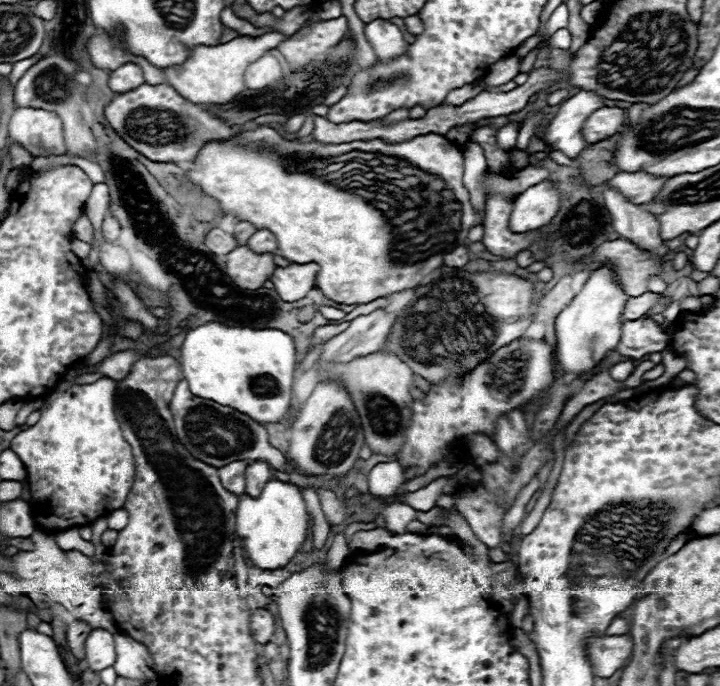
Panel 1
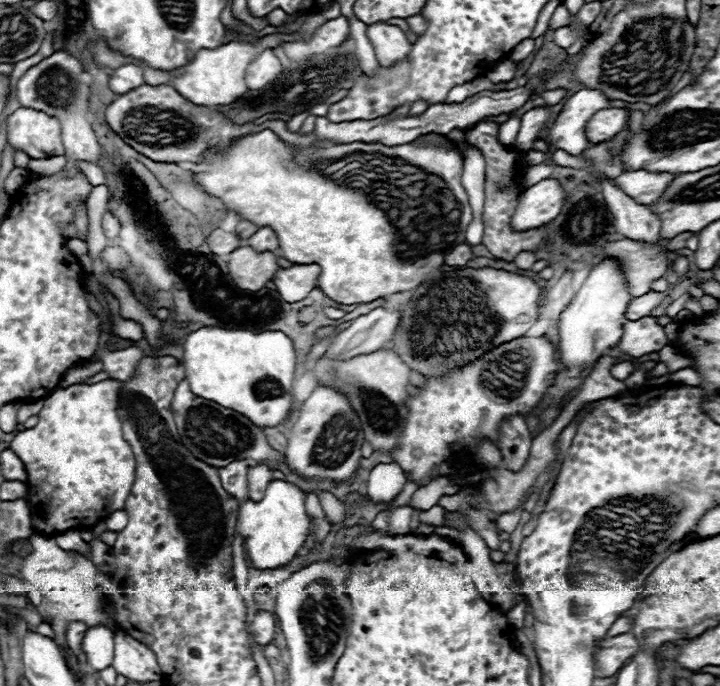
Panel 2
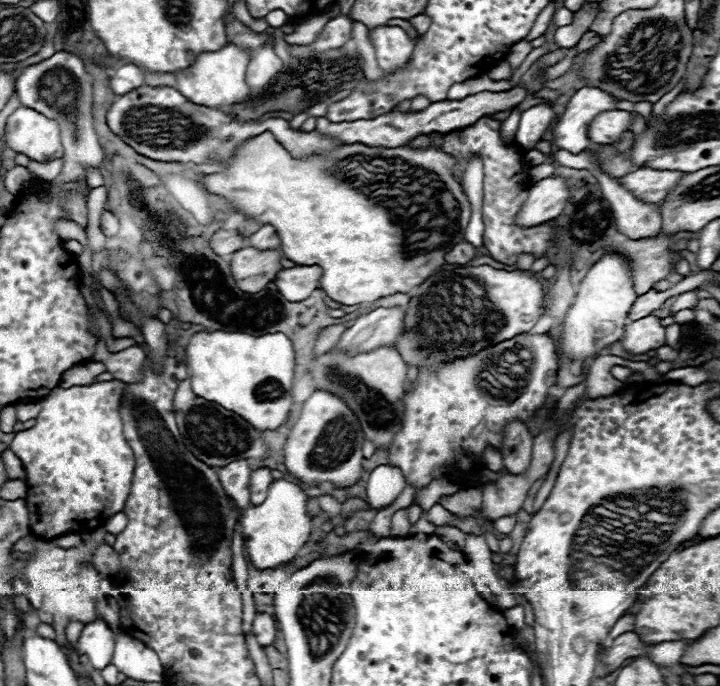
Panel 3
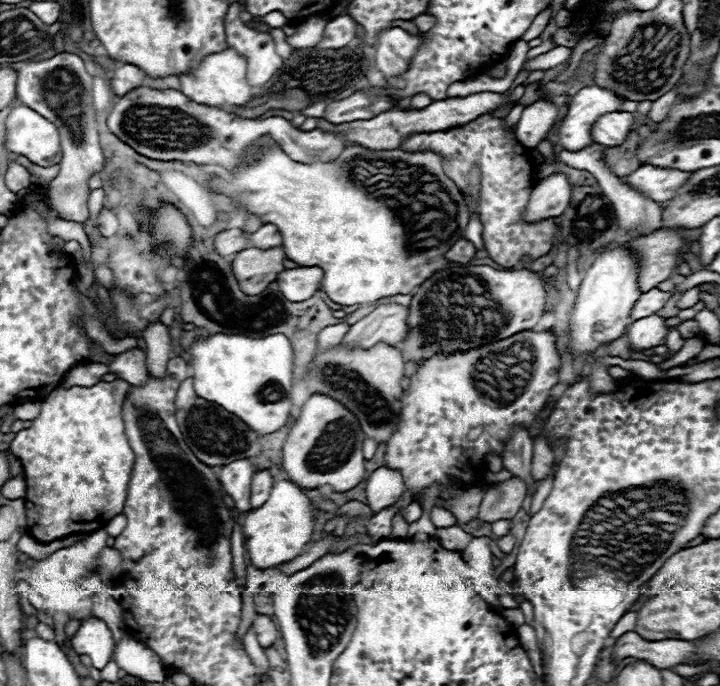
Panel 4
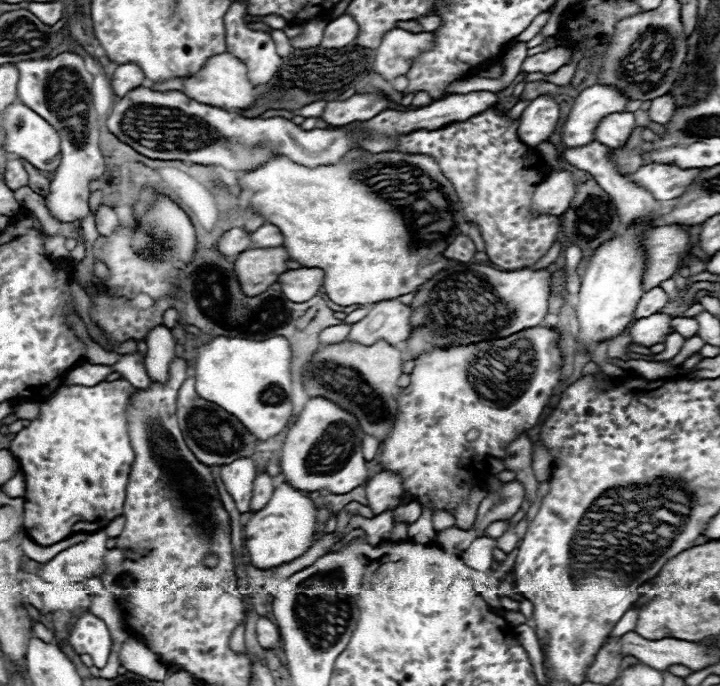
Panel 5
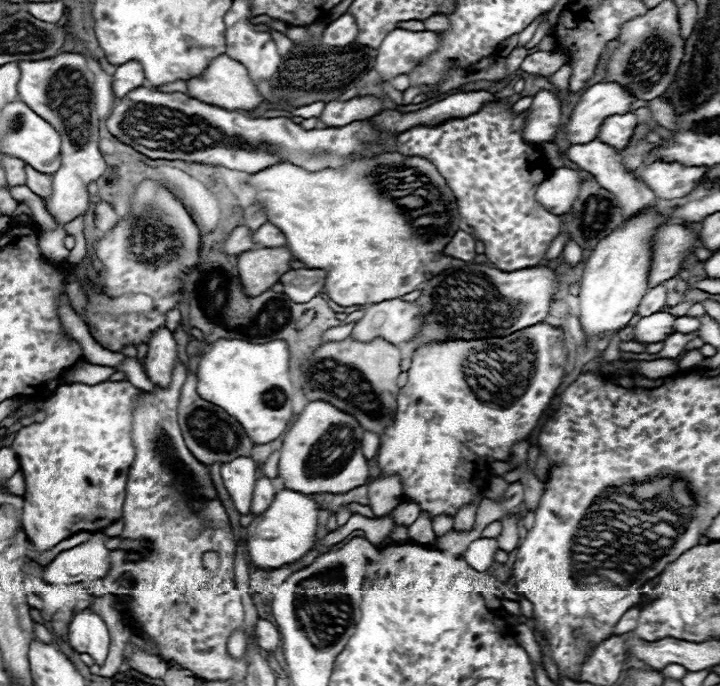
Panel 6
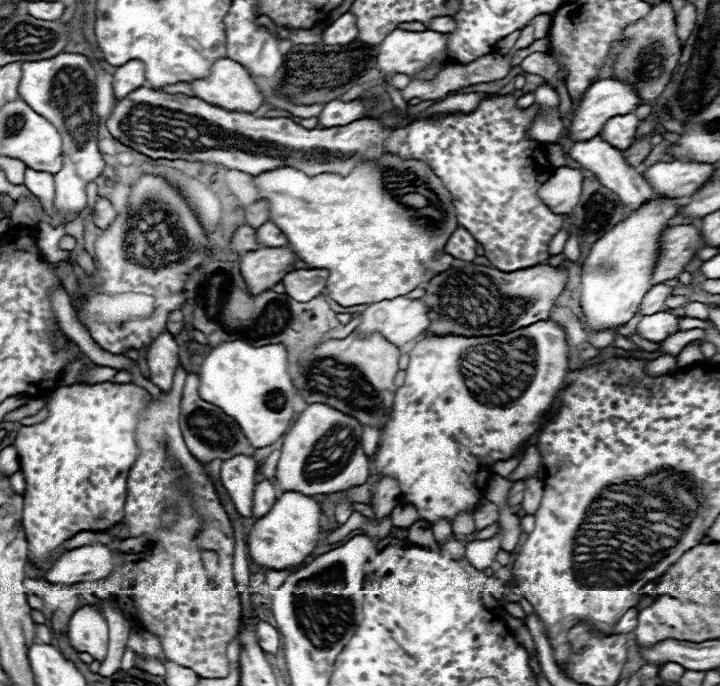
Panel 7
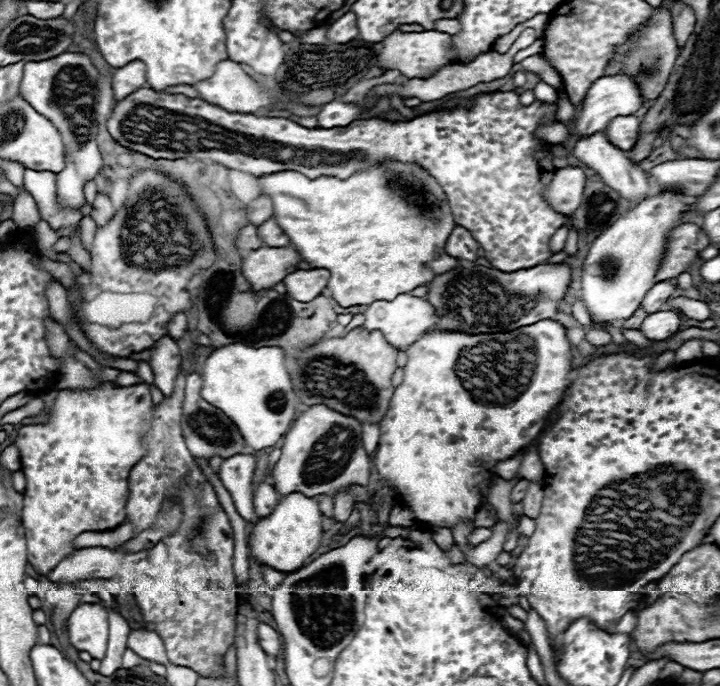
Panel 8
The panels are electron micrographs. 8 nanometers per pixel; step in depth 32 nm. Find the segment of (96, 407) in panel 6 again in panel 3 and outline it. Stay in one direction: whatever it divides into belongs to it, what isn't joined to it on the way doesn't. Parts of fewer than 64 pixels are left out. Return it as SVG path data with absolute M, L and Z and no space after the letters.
M108 380L90 386L72 386L66 390L54 388L42 400L42 412L38 414L36 424L18 432L10 442L10 450L22 460L26 472L26 506L32 534L52 540L66 532L94 530L124 508L134 476L134 454L122 434L122 420L118 414L124 386L126 384L120 380Z

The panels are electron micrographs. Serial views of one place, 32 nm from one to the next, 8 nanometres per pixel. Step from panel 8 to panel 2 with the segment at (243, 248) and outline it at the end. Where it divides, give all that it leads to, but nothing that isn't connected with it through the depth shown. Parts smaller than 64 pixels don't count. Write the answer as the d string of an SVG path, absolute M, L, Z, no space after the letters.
M220 228L212 230L212 234L208 236L206 244L208 244L208 248L212 248L212 252L218 254L218 256L228 256L232 250L236 250L236 248L242 246L242 242L240 242L240 238L238 238L236 234L224 232L224 230L220 230Z

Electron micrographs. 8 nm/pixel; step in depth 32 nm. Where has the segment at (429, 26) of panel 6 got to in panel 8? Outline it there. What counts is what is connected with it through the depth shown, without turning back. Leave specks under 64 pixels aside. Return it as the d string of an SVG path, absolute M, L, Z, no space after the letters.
M446 18L446 20L438 20L436 24L434 24L434 28L438 30L438 32L448 32L448 34L456 34L458 30L460 30L460 22L458 20L450 20L450 18Z

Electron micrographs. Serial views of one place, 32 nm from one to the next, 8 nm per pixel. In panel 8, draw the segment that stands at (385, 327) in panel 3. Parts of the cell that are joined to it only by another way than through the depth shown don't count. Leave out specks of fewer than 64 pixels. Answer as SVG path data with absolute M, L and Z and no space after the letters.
M400 294L394 300L378 300L378 302L370 304L368 310L364 312L364 318L366 320L360 328L364 328L366 332L380 330L384 334L384 338L398 350L416 342L426 330L430 330L436 324L434 308L424 298L414 298L410 294Z

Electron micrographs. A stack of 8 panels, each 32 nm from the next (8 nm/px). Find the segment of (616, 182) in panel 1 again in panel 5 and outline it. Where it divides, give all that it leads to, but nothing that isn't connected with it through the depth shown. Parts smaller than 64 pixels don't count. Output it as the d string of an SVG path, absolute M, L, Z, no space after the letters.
M646 164L646 166L640 166L638 172L634 172L630 178L642 188L648 188L648 192L656 196L656 200L664 202L680 196L698 174L700 174L700 168L682 170L678 166Z

